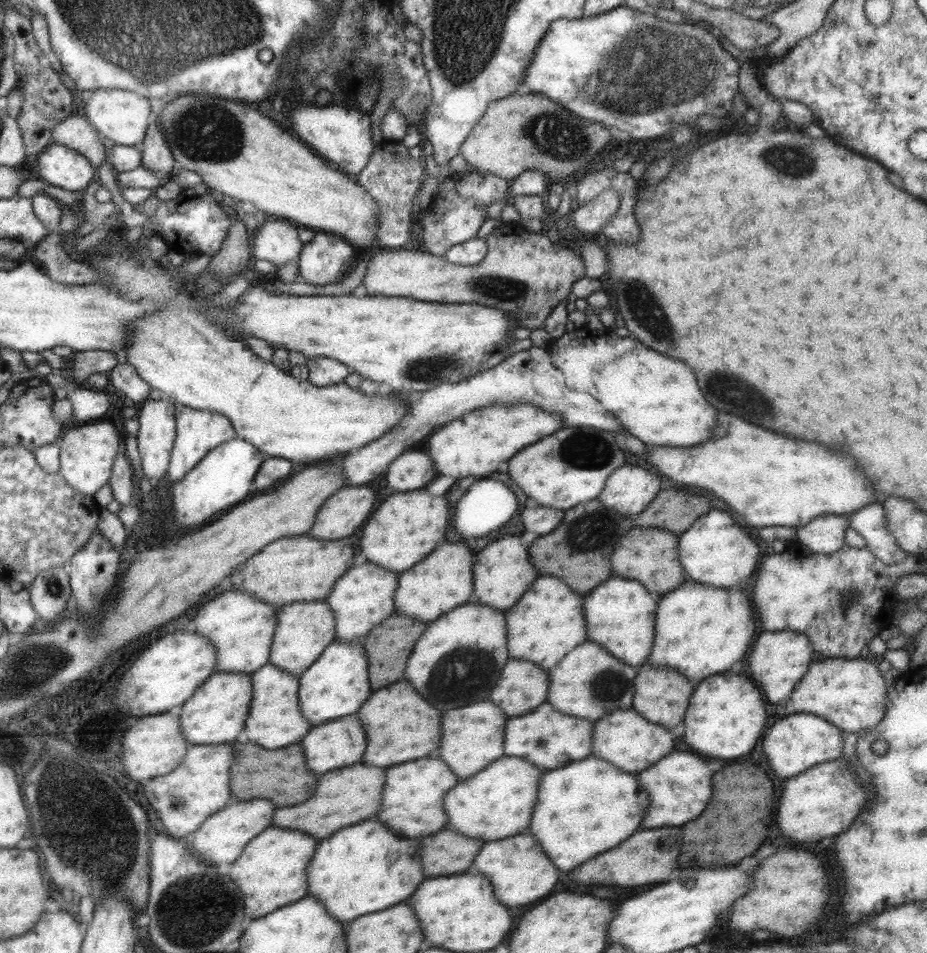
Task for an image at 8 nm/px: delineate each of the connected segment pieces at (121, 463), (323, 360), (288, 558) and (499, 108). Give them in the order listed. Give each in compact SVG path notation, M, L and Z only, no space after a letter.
M120 451L116 453L114 459L114 466L112 469L112 476L109 480L109 486L113 490L113 497L120 503L120 505L132 505L133 503L133 486L135 469L126 456L126 453Z
M324 355L307 358L309 381L318 386L340 384L353 372L352 367Z
M309 533L284 537L267 544L258 554L248 558L245 563L239 564L229 576L230 582L232 582L234 590L250 592L262 602L270 602L270 604L279 606L294 602L326 600L332 592L332 588L334 588L334 583L354 565L356 553L356 537L354 537L354 540L347 537L346 540L339 539L336 542L322 542L318 538L310 538Z
M512 92L500 100L492 100L462 144L459 154L470 166L496 176L513 180L526 170L540 170L550 182L562 182L582 172L610 142L616 130L608 130L598 121L586 122L548 96Z

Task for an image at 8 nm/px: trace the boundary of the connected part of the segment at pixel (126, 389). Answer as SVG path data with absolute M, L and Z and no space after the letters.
M127 361L119 362L118 366L114 366L108 372L108 375L112 386L119 392L123 392L130 402L143 403L149 398L148 394L150 394L152 386L146 380L142 380L136 372L136 368Z

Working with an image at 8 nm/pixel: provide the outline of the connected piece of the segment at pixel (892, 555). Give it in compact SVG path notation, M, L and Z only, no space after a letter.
M882 501L870 503L854 512L850 517L850 526L858 531L866 542L866 549L886 564L902 562L907 556L896 544L892 532L888 530L888 521Z

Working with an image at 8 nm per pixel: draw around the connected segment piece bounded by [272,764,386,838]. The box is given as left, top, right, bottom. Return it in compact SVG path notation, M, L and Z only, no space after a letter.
M354 764L350 768L328 772L318 780L316 794L310 800L294 808L276 808L272 824L278 828L306 832L314 838L328 838L336 830L366 820L378 812L384 780L386 780L386 768L374 768L370 764Z

